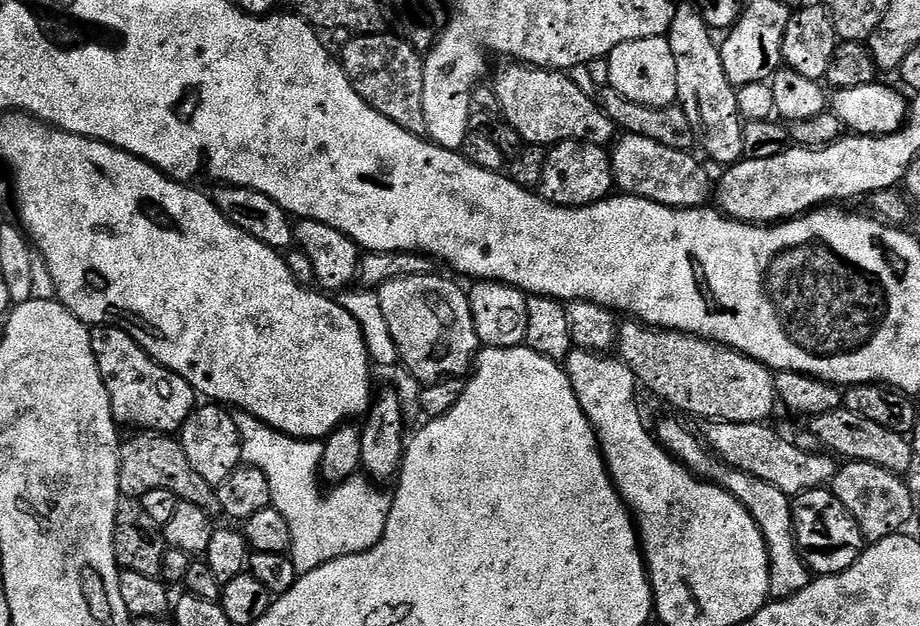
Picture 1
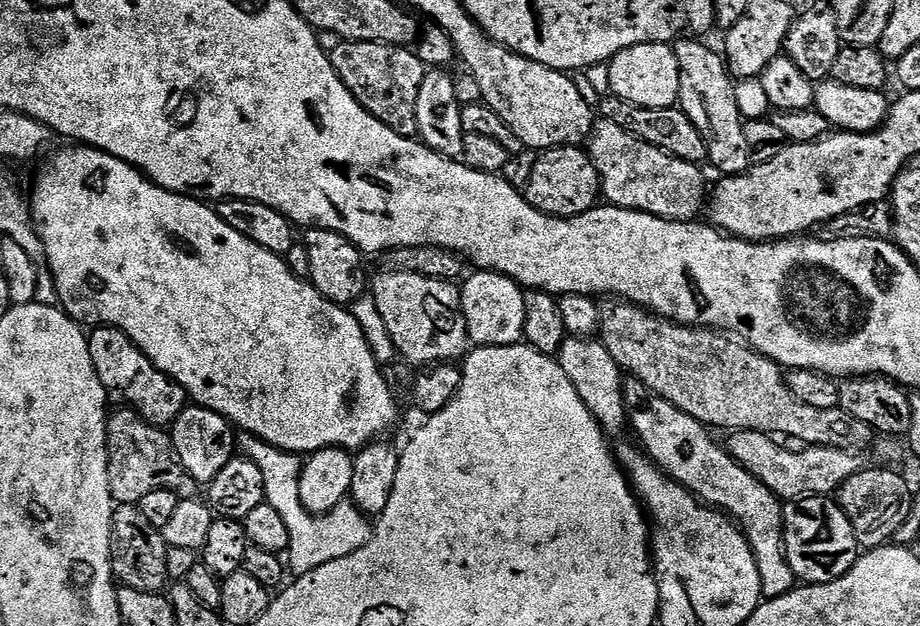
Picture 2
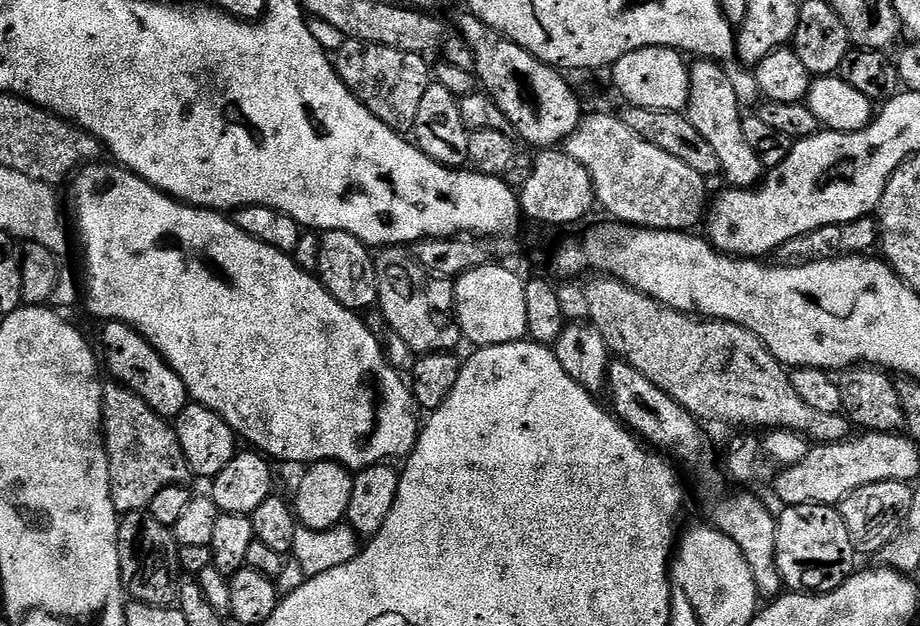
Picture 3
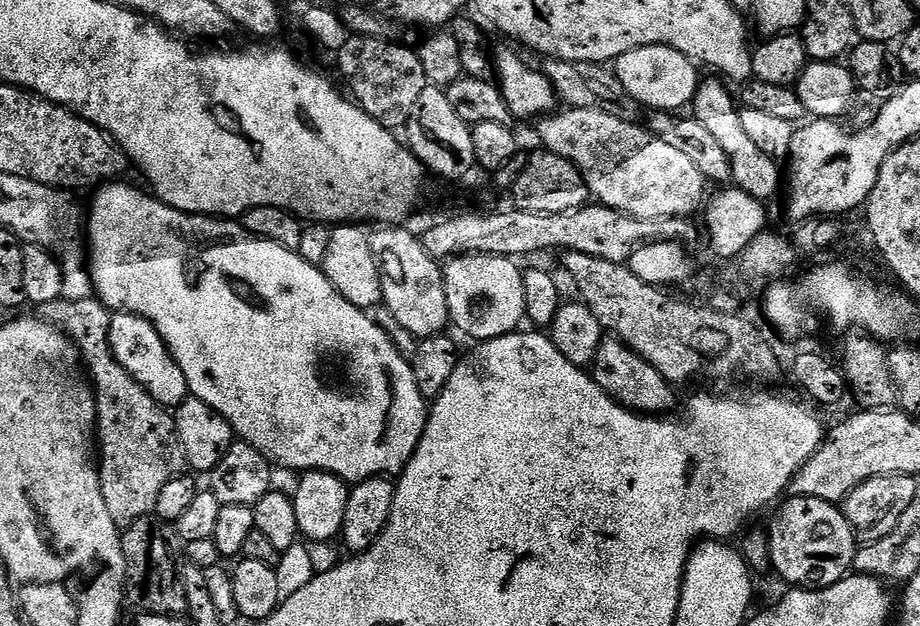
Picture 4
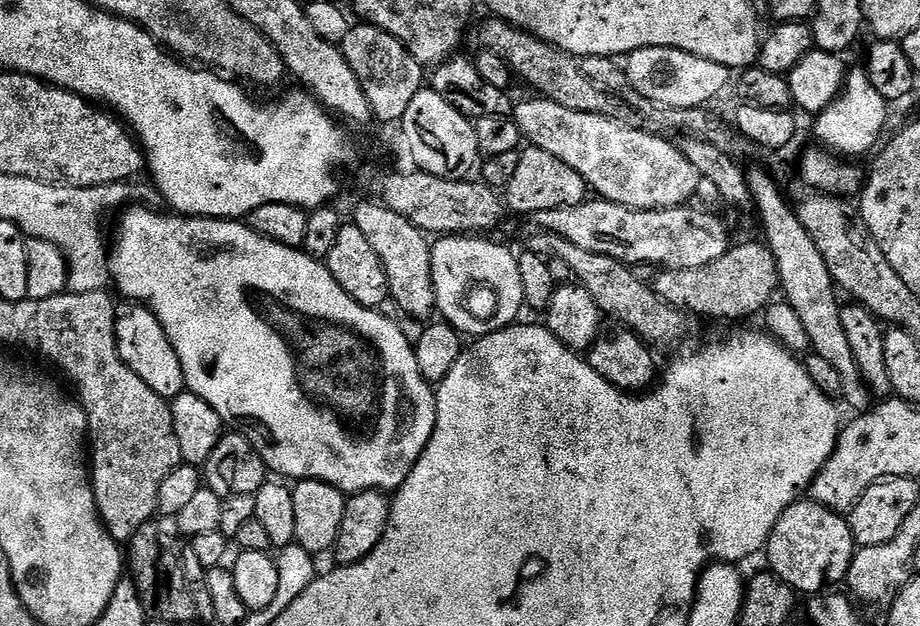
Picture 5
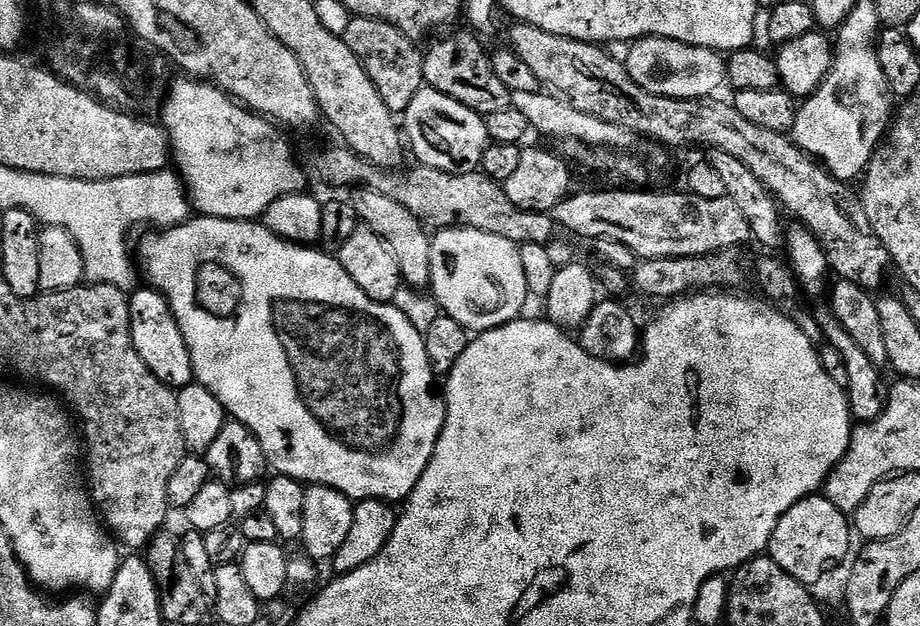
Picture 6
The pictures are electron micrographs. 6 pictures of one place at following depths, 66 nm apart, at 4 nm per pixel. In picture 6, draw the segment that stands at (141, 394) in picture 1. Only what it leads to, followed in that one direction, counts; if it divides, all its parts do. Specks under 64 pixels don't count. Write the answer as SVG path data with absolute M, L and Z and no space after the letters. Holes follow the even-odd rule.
M155 290L148 292L133 291L128 300L129 306L129 330L132 339L132 348L137 352L138 358L148 368L150 374L171 390L185 388L193 383L192 363L180 333L180 327L172 317L168 304L164 297Z

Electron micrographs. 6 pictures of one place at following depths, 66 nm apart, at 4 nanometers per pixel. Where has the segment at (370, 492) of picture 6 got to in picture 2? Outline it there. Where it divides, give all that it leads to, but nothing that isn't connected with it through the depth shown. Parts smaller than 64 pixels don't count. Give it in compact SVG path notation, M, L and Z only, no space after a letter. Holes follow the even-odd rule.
M68 147L72 148L62 149L41 170L40 177L36 180L34 220L35 223L40 223L40 236L44 239L48 268L56 279L57 290L60 291L59 303L73 320L88 326L121 328L137 347L147 353L157 368L167 372L184 387L184 391L199 407L222 414L241 433L248 432L244 434L265 440L267 444L280 448L283 452L313 454L323 448L359 450L383 437L380 435L396 420L396 396L392 393L387 378L380 373L382 365L372 353L367 334L347 307L327 300L305 277L296 276L292 272L283 255L266 250L258 246L258 242L242 235L220 217L215 207L209 206L203 199L162 188L149 180L135 164L127 164L122 158L100 148Z

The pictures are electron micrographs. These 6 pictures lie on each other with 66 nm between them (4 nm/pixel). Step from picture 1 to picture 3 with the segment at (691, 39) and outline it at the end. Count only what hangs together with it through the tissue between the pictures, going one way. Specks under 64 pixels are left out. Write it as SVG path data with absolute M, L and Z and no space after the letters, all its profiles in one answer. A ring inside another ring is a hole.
M696 58L691 61L688 73L688 106L686 115L690 122L697 127L699 134L702 134L702 137L706 138L714 148L717 160L720 163L719 171L722 176L728 179L727 183L737 188L749 188L760 184L766 172L766 164L761 155L756 152L754 146L750 146L750 142L746 140L746 136L743 134L742 111L740 112L742 101L736 93L736 87L731 75L727 71L724 73L724 68L725 65L723 63L707 58Z

